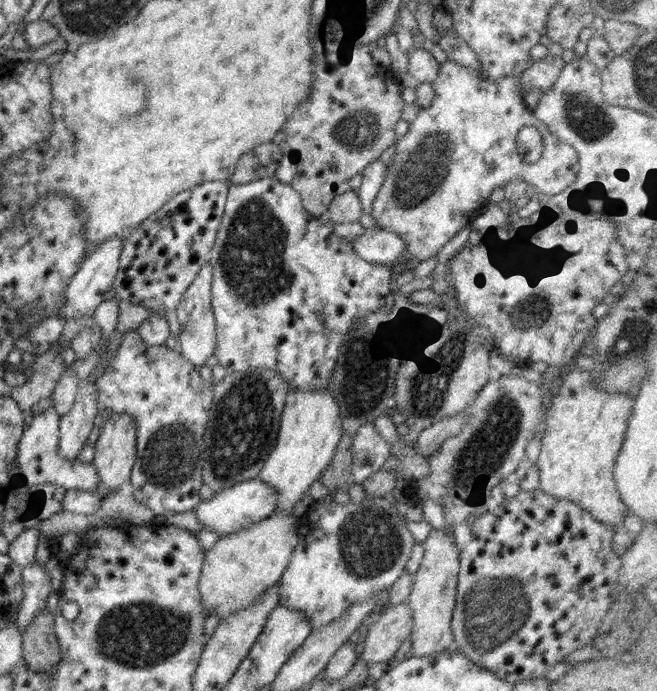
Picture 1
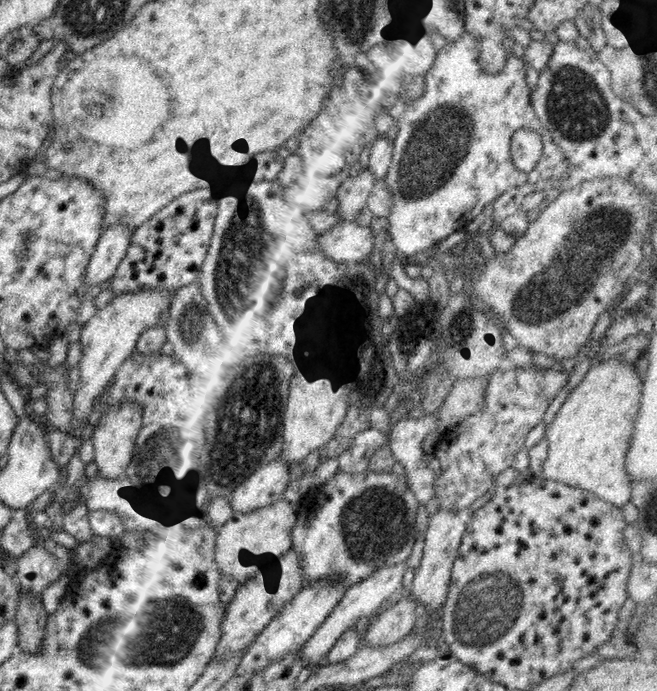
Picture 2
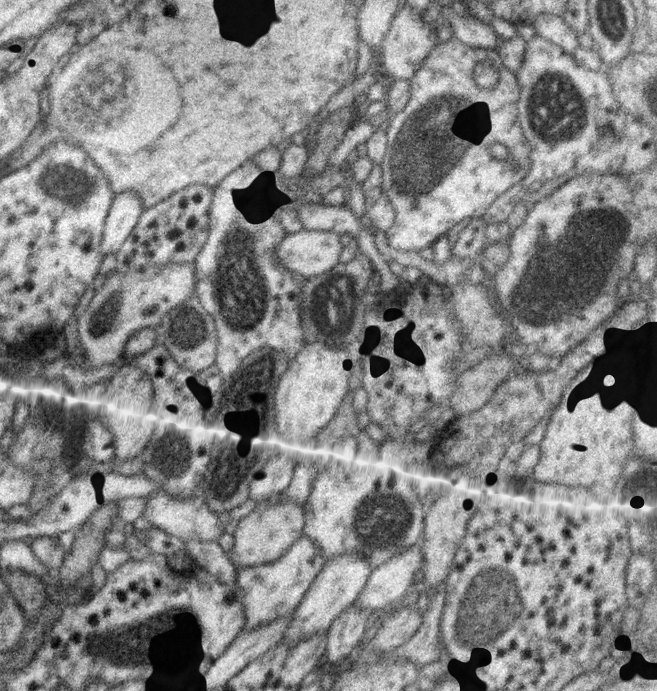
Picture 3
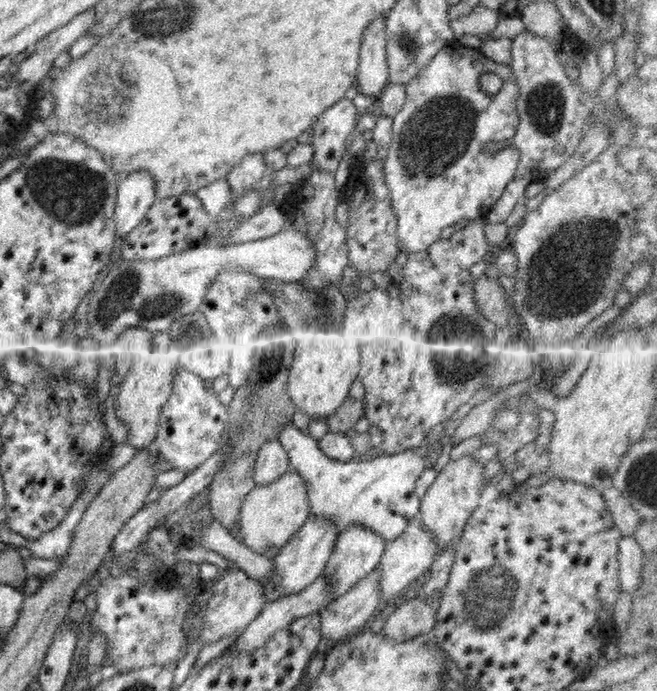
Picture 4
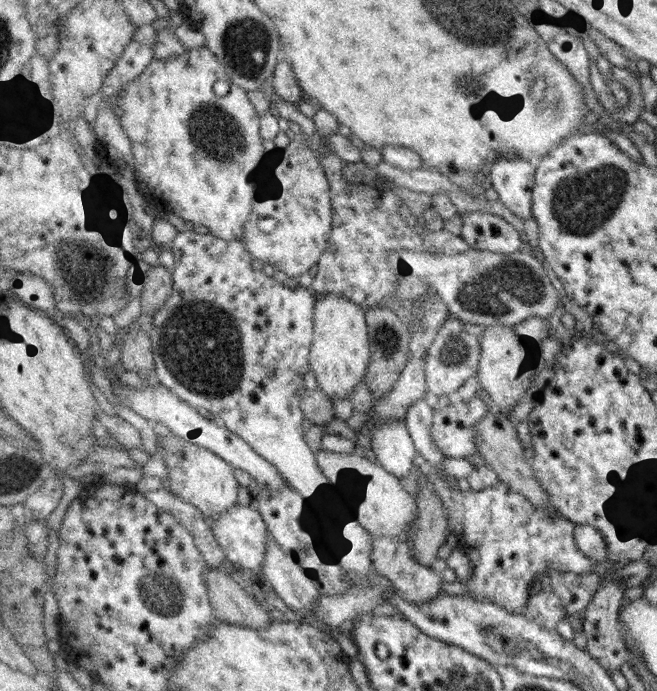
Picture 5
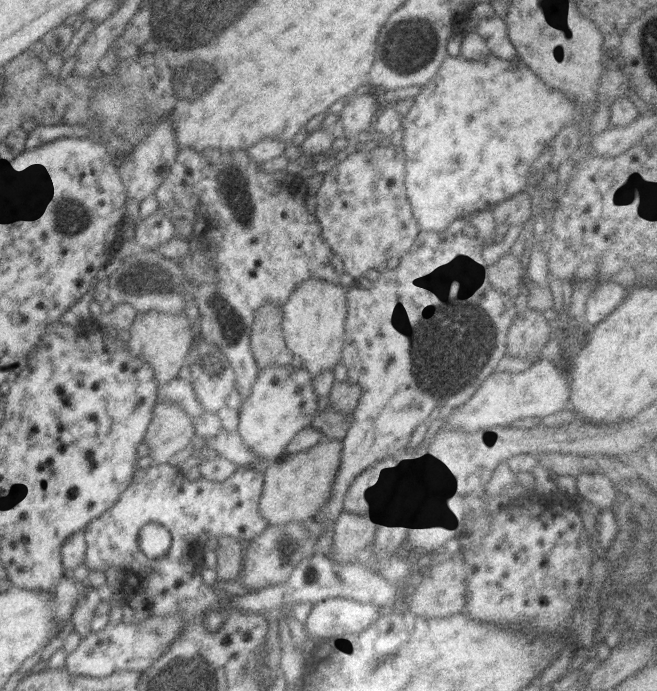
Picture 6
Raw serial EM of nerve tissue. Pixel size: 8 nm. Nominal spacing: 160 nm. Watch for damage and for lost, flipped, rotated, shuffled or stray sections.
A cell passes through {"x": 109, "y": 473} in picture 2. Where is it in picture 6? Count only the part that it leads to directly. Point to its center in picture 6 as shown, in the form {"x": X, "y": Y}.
{"x": 162, "y": 340}

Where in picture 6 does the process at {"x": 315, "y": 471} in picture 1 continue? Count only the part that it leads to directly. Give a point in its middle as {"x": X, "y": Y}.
{"x": 314, "y": 318}

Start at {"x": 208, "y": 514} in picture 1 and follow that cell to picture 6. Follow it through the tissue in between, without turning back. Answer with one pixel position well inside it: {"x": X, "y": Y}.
{"x": 283, "y": 401}

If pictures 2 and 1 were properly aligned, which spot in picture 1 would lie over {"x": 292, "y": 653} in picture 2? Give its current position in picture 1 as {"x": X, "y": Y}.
{"x": 290, "y": 658}

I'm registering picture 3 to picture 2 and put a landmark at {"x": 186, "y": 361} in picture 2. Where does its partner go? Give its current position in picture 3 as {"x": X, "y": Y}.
{"x": 182, "y": 355}

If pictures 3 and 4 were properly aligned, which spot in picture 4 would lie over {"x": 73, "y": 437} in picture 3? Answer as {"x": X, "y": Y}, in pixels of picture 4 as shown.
{"x": 71, "y": 436}

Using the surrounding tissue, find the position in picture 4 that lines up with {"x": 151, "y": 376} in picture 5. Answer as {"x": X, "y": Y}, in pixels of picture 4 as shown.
{"x": 509, "y": 376}

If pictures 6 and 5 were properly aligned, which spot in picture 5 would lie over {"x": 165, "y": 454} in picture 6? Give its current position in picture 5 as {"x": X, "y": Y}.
{"x": 491, "y": 454}

